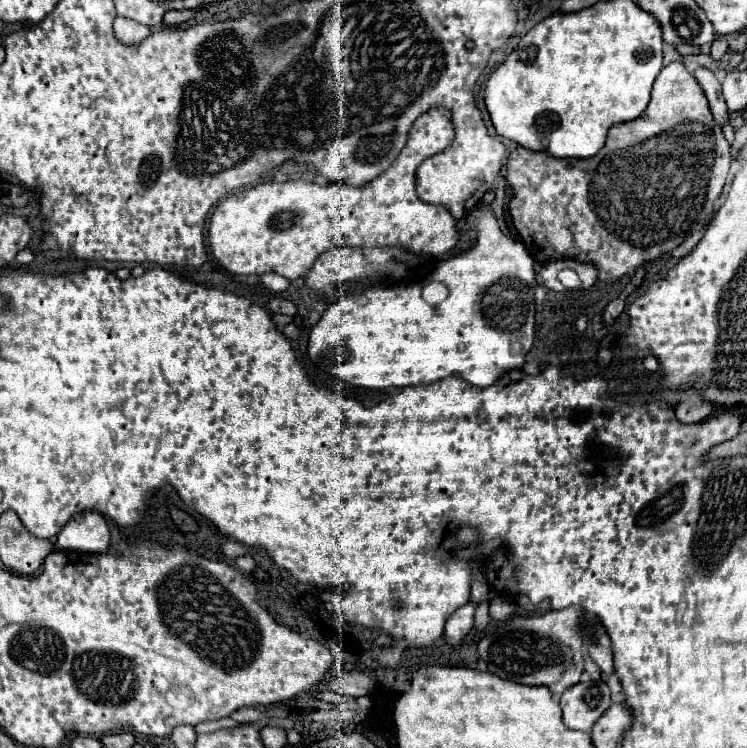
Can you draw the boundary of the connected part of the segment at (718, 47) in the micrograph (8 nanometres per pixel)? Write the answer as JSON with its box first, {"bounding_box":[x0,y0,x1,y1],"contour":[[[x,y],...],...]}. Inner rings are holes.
{"bounding_box":[711,38,729,60],"contour":[[[715,38],[715,40],[713,40],[713,44],[711,44],[711,58],[721,60],[721,58],[725,56],[725,52],[727,52],[727,50],[729,50],[727,40],[723,40],[723,38]]]}

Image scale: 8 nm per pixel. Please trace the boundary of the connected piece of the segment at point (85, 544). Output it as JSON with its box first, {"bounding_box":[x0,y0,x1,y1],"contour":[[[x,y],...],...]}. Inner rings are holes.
{"bounding_box":[57,510,109,552],"contour":[[[87,510],[75,514],[67,526],[57,536],[57,550],[75,550],[75,552],[107,552],[109,548],[109,526],[103,514]]]}

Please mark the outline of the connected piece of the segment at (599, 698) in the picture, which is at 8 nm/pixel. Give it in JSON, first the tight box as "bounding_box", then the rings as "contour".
{"bounding_box":[561,680,609,732],"contour":[[[599,680],[579,682],[561,694],[563,722],[571,730],[591,732],[591,726],[609,706],[609,688]]]}

